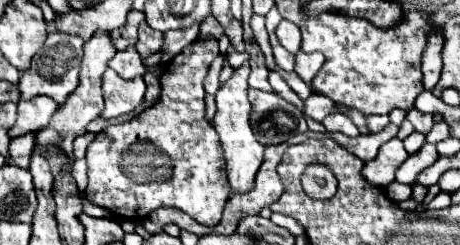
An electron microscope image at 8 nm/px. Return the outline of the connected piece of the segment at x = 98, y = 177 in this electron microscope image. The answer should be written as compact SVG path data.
M213 39L187 45L161 75L159 101L127 123L111 125L97 133L87 147L89 185L87 199L113 215L143 221L159 207L173 207L201 225L217 225L225 201L231 195L223 149L215 127L205 119L203 79L211 61L219 55Z

